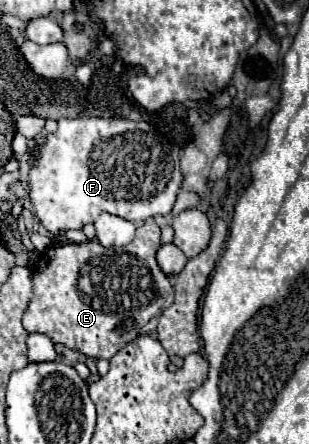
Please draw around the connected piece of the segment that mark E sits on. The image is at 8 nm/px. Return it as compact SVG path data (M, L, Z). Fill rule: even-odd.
M145 222L137 228L133 242L121 248L105 248L97 240L83 244L63 244L45 250L33 274L33 300L23 314L23 328L27 332L47 334L55 344L79 350L91 358L113 358L127 342L141 334L151 334L161 312L173 302L173 286L163 270L157 266L155 252L161 246L161 232L155 222Z

